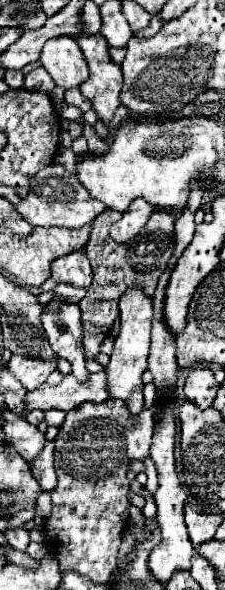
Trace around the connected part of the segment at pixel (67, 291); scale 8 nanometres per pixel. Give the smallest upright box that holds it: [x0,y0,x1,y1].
[53,283,86,299]

